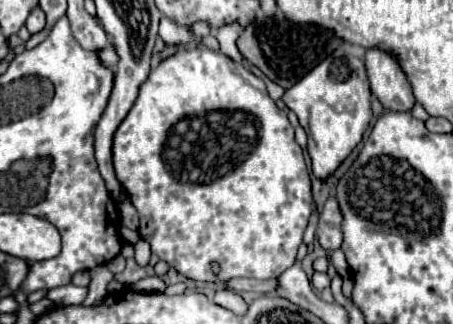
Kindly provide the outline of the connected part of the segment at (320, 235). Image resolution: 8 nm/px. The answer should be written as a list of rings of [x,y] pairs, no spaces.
[[[329,197],[321,215],[319,215],[319,225],[315,231],[315,237],[319,241],[319,245],[327,251],[335,251],[341,247],[343,243],[343,233],[341,233],[341,209],[335,197]]]

